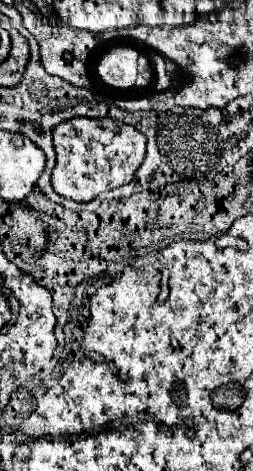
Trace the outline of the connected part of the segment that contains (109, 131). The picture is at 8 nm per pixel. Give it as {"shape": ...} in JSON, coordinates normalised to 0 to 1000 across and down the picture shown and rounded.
{"shape":[[[332,246],[245,257],[206,274],[206,287],[221,316],[206,401],[229,414],[277,418],[292,427],[364,427],[403,406],[514,389],[577,325],[577,291],[553,278],[427,248],[407,251],[407,265],[395,265],[395,253]]]}

